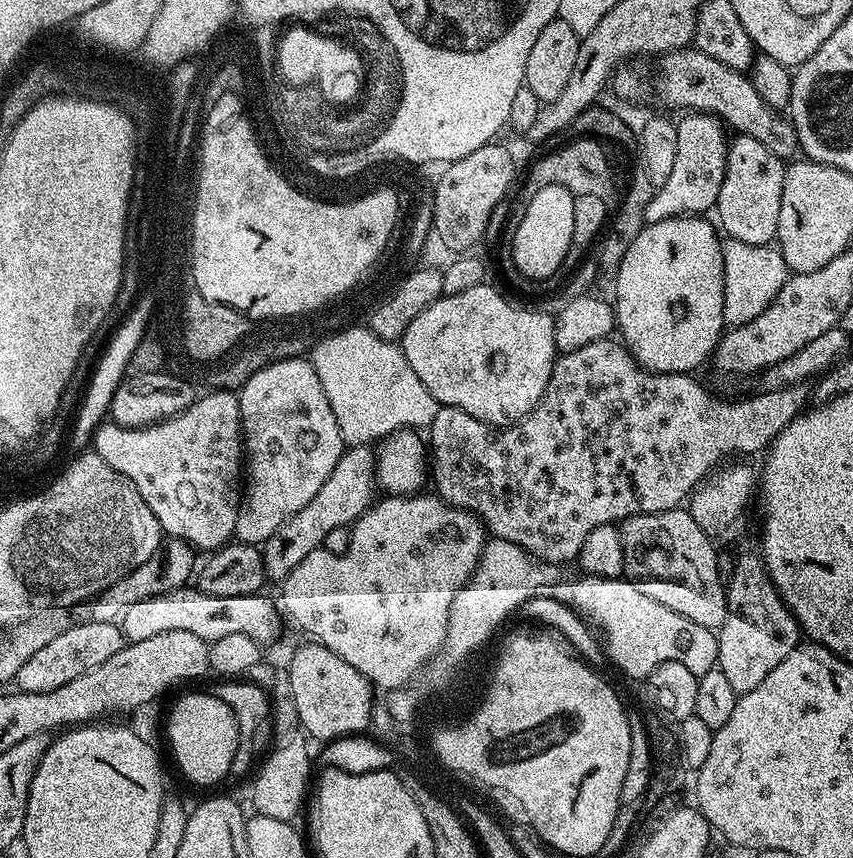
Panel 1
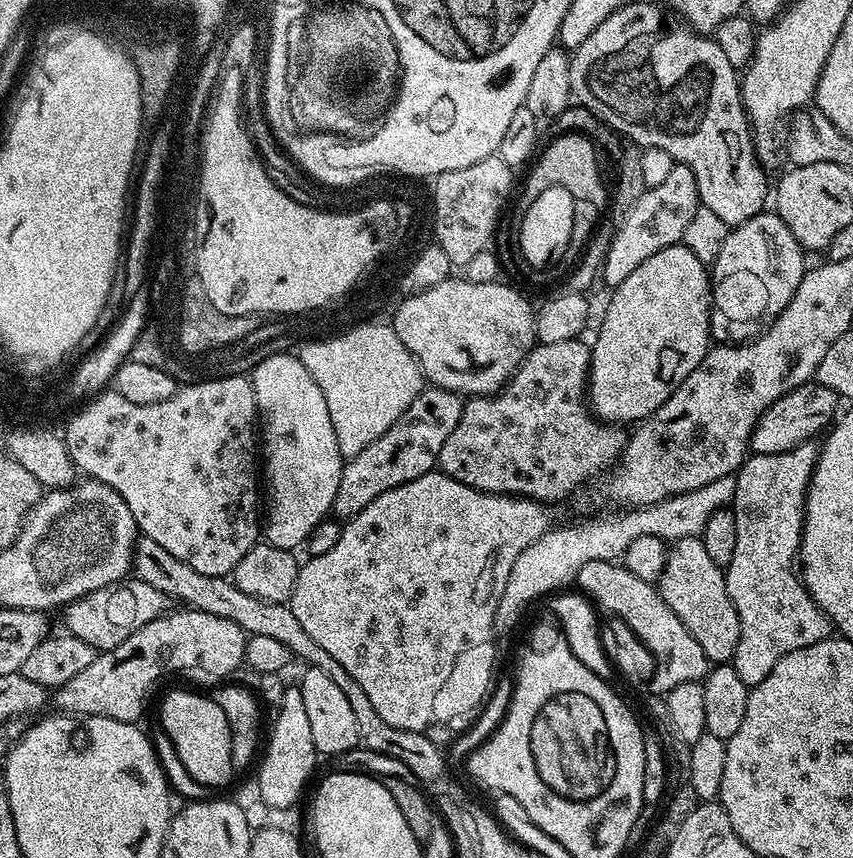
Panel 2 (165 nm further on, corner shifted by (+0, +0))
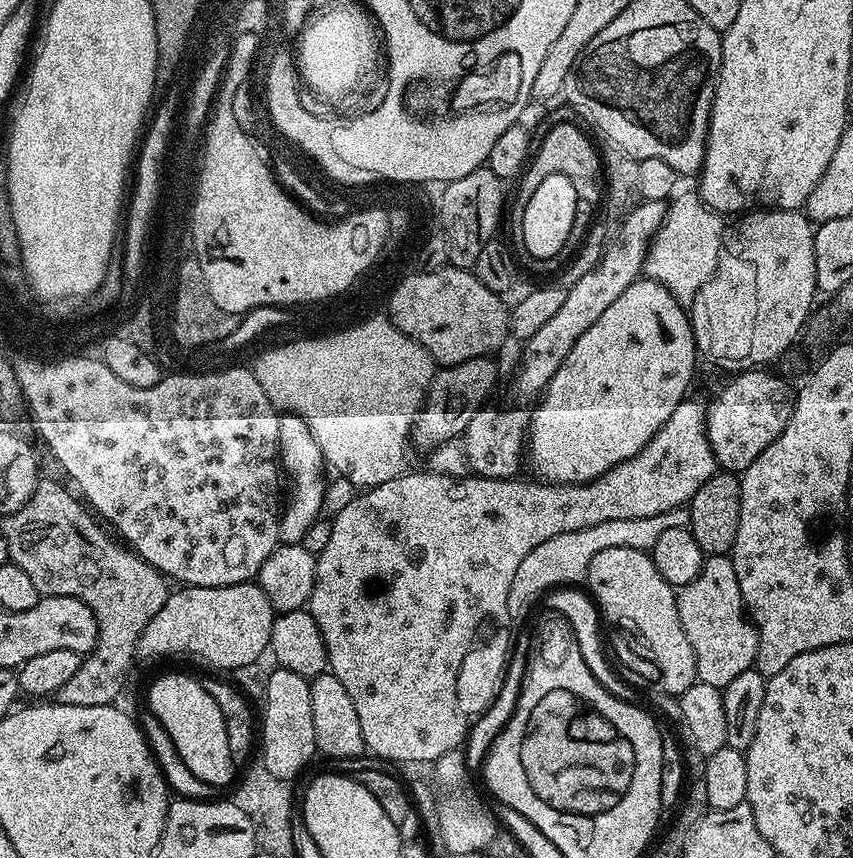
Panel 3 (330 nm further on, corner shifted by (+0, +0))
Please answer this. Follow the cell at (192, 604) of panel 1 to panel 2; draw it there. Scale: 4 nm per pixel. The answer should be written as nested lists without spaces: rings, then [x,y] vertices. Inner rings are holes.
[[[135,578],[127,582],[102,586],[63,609],[64,624],[67,635],[82,638],[82,642],[90,642],[97,653],[114,650],[114,646],[122,646],[134,630],[142,630],[159,616],[167,616],[170,611],[170,601],[162,590],[150,586],[150,582],[142,582]]]

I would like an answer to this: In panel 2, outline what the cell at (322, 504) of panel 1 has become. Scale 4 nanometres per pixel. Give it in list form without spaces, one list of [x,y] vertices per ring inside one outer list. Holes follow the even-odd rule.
[[[435,386],[421,387],[420,392],[410,402],[410,406],[376,441],[370,442],[361,453],[345,463],[344,473],[338,486],[338,494],[332,503],[332,512],[337,517],[351,518],[366,510],[374,498],[394,490],[414,478],[422,478],[437,467],[440,451],[458,426],[465,401],[459,392],[451,392]]]

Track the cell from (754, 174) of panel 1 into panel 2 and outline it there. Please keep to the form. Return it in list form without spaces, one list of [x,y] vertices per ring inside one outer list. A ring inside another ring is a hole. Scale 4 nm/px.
[[[629,2],[575,48],[569,59],[571,95],[579,107],[593,112],[625,141],[641,149],[666,150],[675,163],[685,164],[696,179],[701,205],[714,210],[730,226],[741,224],[765,211],[764,203],[770,200],[770,180],[768,184],[740,99],[741,77],[715,38],[692,31],[679,16],[656,4]]]

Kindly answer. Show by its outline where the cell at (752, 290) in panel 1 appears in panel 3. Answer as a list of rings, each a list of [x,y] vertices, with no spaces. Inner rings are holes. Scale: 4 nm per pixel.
[[[695,191],[682,192],[668,204],[662,226],[648,247],[642,272],[647,279],[656,280],[669,288],[677,300],[688,302],[698,288],[716,275],[716,267],[720,265],[720,242],[724,239],[726,224],[720,221],[723,220],[721,213],[708,207]]]

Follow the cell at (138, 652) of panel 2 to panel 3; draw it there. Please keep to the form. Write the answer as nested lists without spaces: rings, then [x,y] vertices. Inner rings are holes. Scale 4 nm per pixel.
[[[259,583],[231,584],[221,588],[193,588],[180,586],[169,595],[168,601],[150,618],[142,630],[138,641],[138,652],[143,656],[176,656],[179,652],[189,652],[192,656],[201,656],[208,664],[216,668],[235,670],[238,666],[257,663],[260,655],[269,651],[268,643],[272,633],[274,609],[270,598],[260,589]]]

